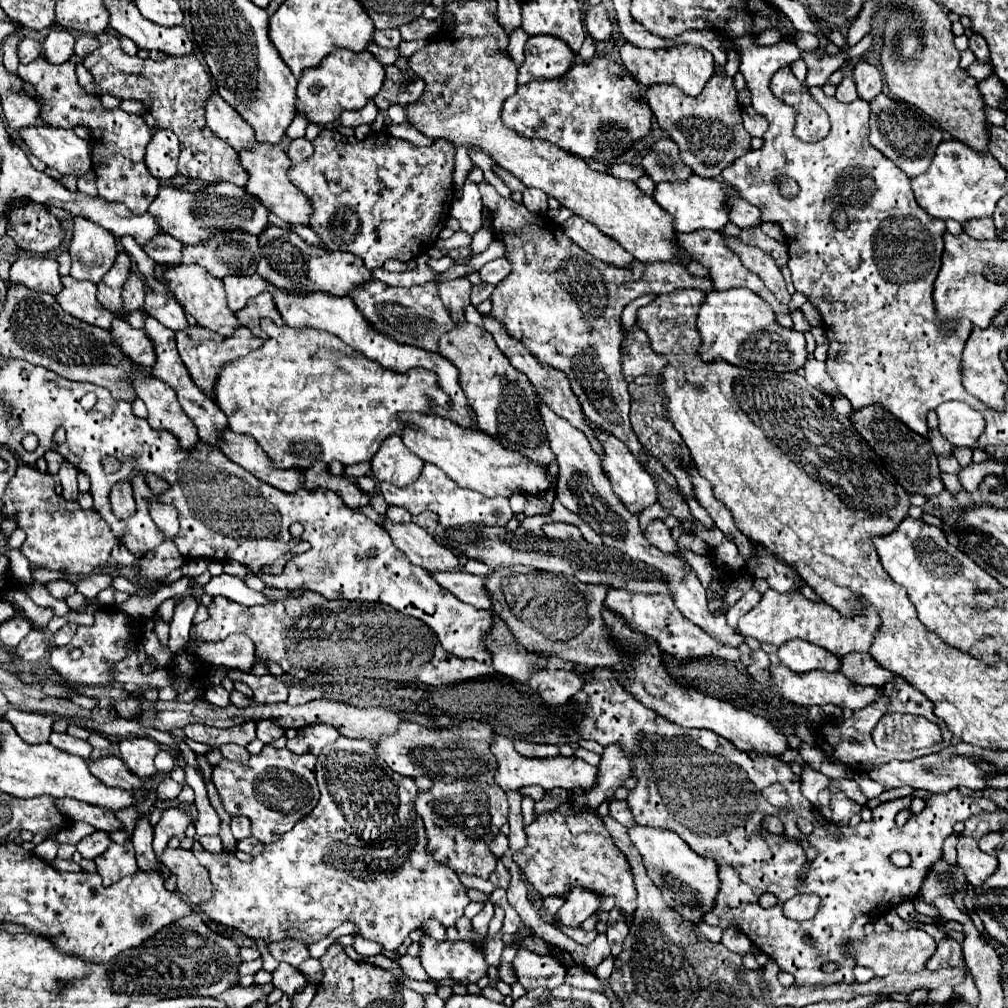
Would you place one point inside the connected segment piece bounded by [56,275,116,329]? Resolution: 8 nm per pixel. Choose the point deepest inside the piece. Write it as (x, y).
(78, 298)

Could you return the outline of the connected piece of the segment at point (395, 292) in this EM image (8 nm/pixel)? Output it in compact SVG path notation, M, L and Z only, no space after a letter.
M370 281L364 285L364 289L356 289L356 293L350 293L348 297L352 297L368 323L402 345L416 345L426 351L438 351L440 335L452 329L452 317L438 297L438 285L432 281L410 289L390 287L382 281Z

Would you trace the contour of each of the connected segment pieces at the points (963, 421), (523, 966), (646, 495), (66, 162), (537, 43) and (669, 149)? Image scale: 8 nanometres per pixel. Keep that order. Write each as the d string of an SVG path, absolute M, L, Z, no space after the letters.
M948 401L936 409L940 433L958 447L974 447L980 431L984 431L984 417L962 401Z
M520 949L516 959L514 959L514 969L516 969L516 977L522 983L522 987L526 991L534 991L538 987L542 989L554 989L558 985L564 983L566 977L566 965L556 957L556 955L538 955L534 951L528 949Z
M588 421L588 425L594 429L596 439L600 439L600 445L602 445L602 449L604 449L602 469L604 469L608 481L612 483L614 493L620 497L620 501L622 501L622 503L624 503L624 505L626 505L634 515L642 513L648 505L656 503L656 499L658 499L656 483L654 483L654 479L650 477L650 473L642 467L642 463L632 455L632 451L630 451L630 449L628 449L620 439L610 437L610 433L604 433L602 429L596 429L596 427L592 425L592 421Z
M40 123L28 125L28 129L20 129L18 135L34 157L60 171L62 175L84 175L92 169L88 141L76 137L74 131Z
M536 35L528 37L526 47L526 61L520 67L518 83L528 83L536 77L560 77L570 69L576 55L564 41L552 35Z
M660 139L642 157L638 155L638 161L642 161L646 175L652 177L654 183L686 181L692 175L690 167L682 163L680 151L672 139Z

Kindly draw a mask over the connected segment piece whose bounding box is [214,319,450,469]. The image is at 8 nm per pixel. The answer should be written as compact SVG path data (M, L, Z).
M268 319L260 327L268 333L264 345L224 365L214 393L218 407L228 417L228 427L234 433L252 435L280 469L308 469L316 461L340 461L342 465L366 463L376 455L384 439L404 429L398 413L430 413L432 405L450 407L450 397L438 387L438 377L432 371L410 369L408 373L394 373L326 331L278 327Z

